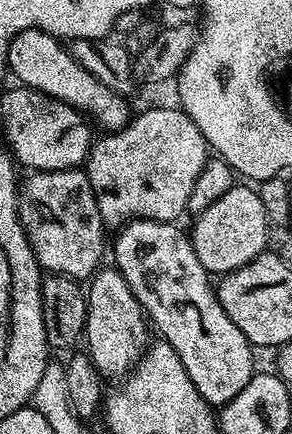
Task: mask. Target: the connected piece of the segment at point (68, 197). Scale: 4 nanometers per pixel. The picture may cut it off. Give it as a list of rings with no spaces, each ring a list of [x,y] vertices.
[[[77,167],[75,169],[59,169],[58,171],[50,171],[49,173],[42,173],[39,171],[32,171],[27,174],[28,178],[23,178],[22,184],[18,189],[18,204],[20,207],[20,225],[24,228],[24,234],[28,236],[29,243],[32,244],[32,250],[36,256],[36,262],[40,264],[41,270],[47,271],[49,274],[60,273],[63,277],[71,277],[73,279],[88,279],[97,269],[101,268],[100,261],[106,257],[106,245],[104,249],[104,232],[106,226],[102,215],[98,211],[98,203],[94,199],[94,191],[90,187],[90,179],[87,172],[83,168]]]

